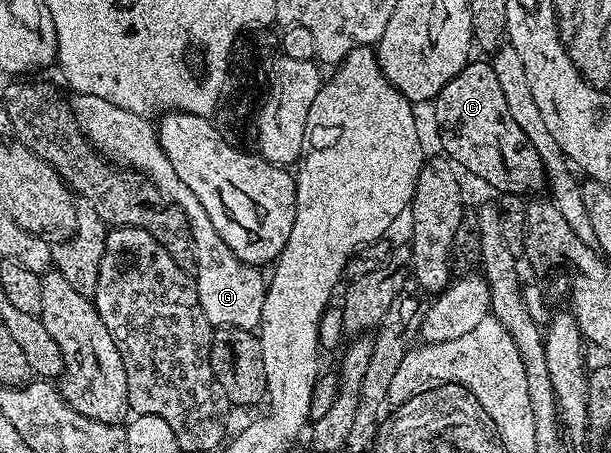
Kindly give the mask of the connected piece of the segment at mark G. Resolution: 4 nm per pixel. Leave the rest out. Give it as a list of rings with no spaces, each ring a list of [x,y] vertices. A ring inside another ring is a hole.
[[[75,92],[73,96],[69,98],[70,110],[74,113],[82,134],[90,140],[90,146],[107,161],[119,167],[129,167],[135,173],[145,173],[150,182],[168,200],[175,201],[190,220],[190,230],[194,236],[194,254],[198,264],[198,298],[211,326],[219,329],[257,330],[262,322],[267,278],[261,268],[242,261],[234,254],[232,247],[228,247],[228,243],[220,239],[220,231],[212,227],[212,219],[208,219],[208,211],[200,207],[200,199],[196,199],[196,195],[192,195],[192,191],[184,187],[172,163],[168,163],[168,157],[164,155],[164,149],[158,142],[155,122],[149,116],[124,111],[124,107],[116,107],[116,103],[108,103],[108,99],[99,99],[97,95]]]

